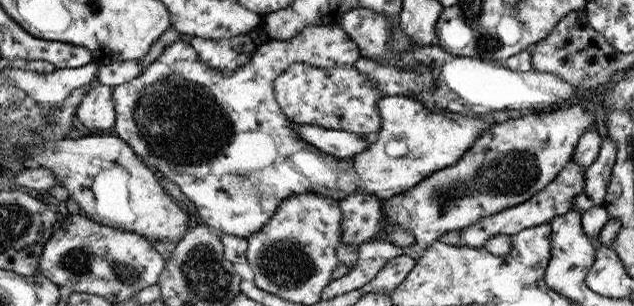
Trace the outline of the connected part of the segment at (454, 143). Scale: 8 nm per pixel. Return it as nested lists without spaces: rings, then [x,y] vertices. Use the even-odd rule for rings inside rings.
[[[338,23],[328,26],[308,25],[302,34],[291,40],[271,39],[258,45],[245,66],[227,75],[206,66],[191,43],[174,40],[155,61],[147,63],[147,67],[135,79],[114,87],[114,102],[118,110],[114,134],[126,140],[141,159],[178,185],[183,195],[198,209],[203,221],[213,230],[229,236],[249,238],[262,230],[284,199],[292,195],[316,193],[341,200],[360,191],[383,200],[399,198],[434,171],[457,163],[482,131],[495,125],[459,113],[429,111],[418,99],[405,94],[383,96],[378,103],[382,129],[374,135],[366,150],[347,159],[339,159],[329,152],[321,151],[292,128],[289,117],[274,94],[274,81],[294,63],[330,69],[348,63],[353,65],[360,57],[360,47]]]

